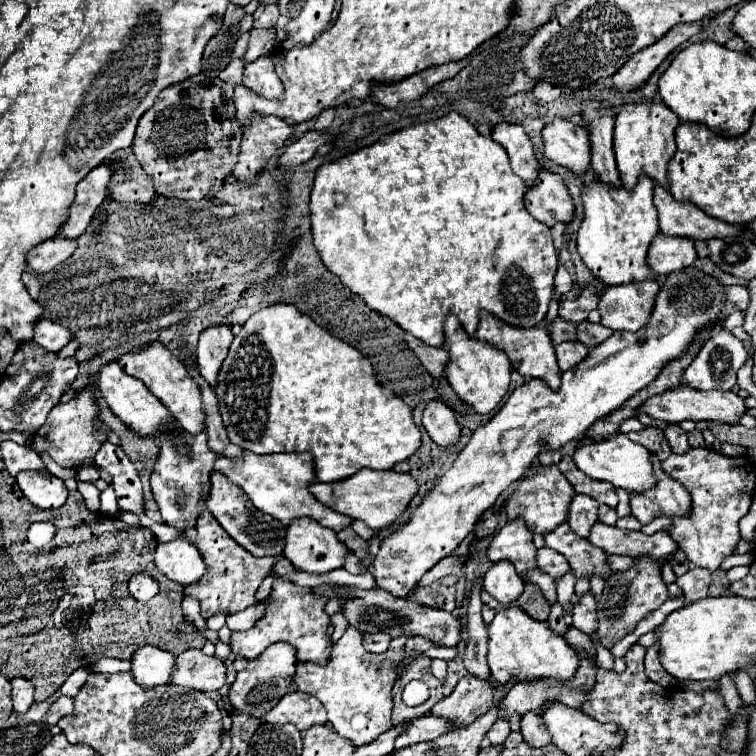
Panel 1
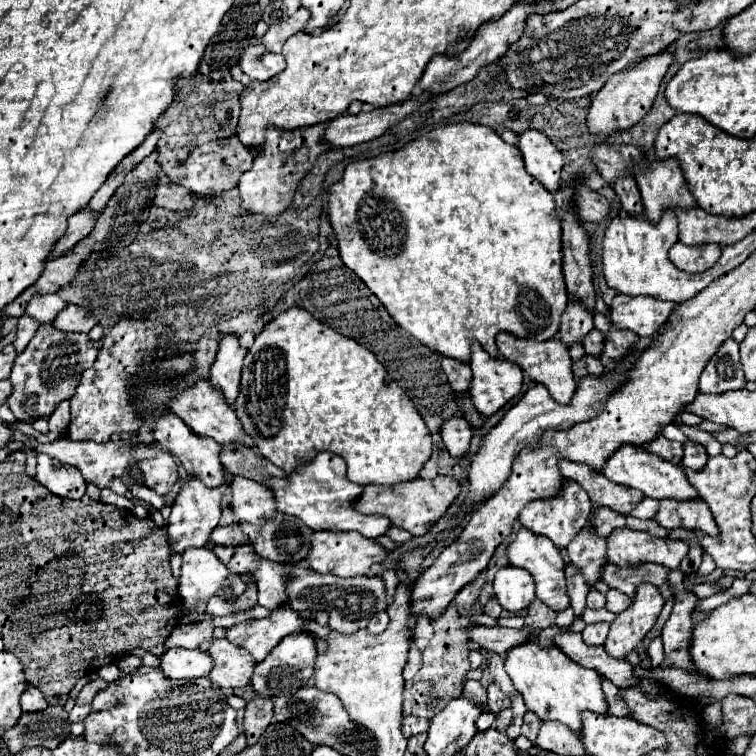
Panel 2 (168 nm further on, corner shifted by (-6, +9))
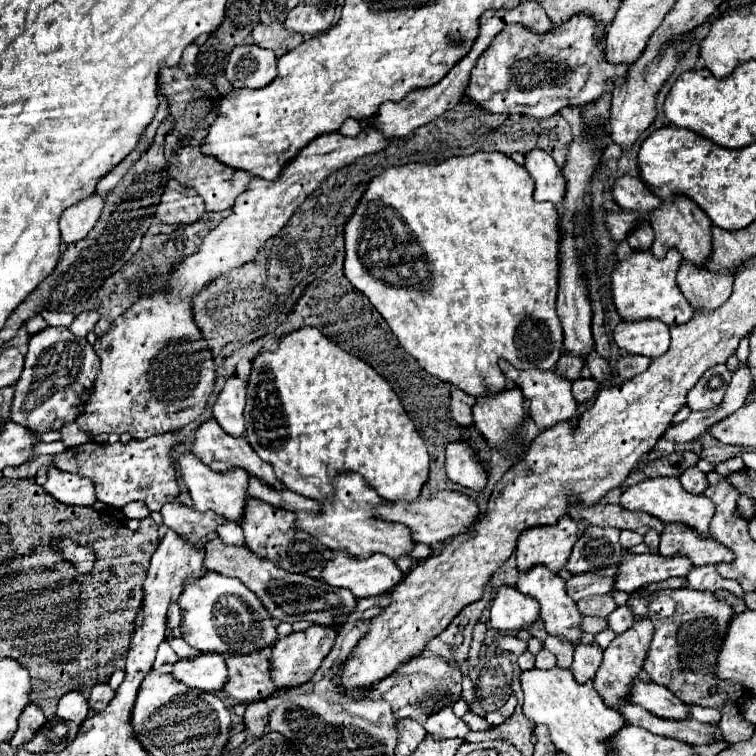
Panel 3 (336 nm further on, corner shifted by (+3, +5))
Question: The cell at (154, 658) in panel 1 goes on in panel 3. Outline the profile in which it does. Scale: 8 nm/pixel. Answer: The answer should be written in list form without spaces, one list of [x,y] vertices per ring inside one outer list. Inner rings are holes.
[[[200,654],[172,664],[172,676],[190,688],[214,692],[224,686],[228,672],[222,654]]]

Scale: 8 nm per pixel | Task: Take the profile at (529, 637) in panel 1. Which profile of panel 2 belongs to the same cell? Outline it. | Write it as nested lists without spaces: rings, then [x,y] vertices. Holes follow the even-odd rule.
[[[537,640],[525,642],[505,656],[505,670],[511,676],[515,688],[521,692],[529,712],[535,712],[539,720],[555,720],[565,724],[577,736],[581,734],[581,712],[589,710],[595,714],[609,714],[609,704],[601,690],[601,674],[589,668],[581,668],[569,660],[559,648],[539,648]]]

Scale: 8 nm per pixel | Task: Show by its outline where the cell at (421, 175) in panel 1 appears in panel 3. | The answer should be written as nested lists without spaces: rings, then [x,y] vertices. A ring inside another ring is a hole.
[[[478,150],[478,152],[474,152],[472,156],[450,156],[448,160],[442,160],[442,162],[438,162],[438,164],[434,164],[434,162],[408,162],[408,164],[402,164],[402,166],[384,168],[378,176],[374,176],[374,178],[366,184],[366,190],[364,190],[362,198],[358,200],[358,204],[356,204],[356,208],[354,208],[354,212],[352,212],[352,216],[348,218],[348,222],[346,222],[346,226],[344,226],[344,250],[346,250],[346,258],[344,258],[344,276],[348,278],[348,282],[350,282],[354,288],[358,288],[358,290],[370,300],[370,304],[380,312],[380,316],[388,322],[390,330],[396,334],[400,346],[402,346],[410,356],[414,356],[414,358],[418,360],[418,364],[422,364],[422,368],[424,368],[428,374],[432,374],[432,376],[436,376],[436,378],[440,378],[440,380],[444,380],[444,382],[450,382],[450,384],[458,386],[460,390],[468,392],[470,396],[484,396],[484,394],[500,392],[500,390],[506,388],[506,378],[504,378],[504,374],[502,374],[500,368],[498,368],[498,358],[508,360],[508,362],[510,362],[512,366],[516,366],[516,368],[548,368],[548,370],[554,370],[554,368],[556,368],[556,362],[558,362],[558,358],[560,358],[560,354],[562,354],[562,326],[560,326],[560,320],[558,320],[558,316],[556,316],[556,292],[558,292],[558,238],[560,238],[560,236],[556,234],[556,232],[558,232],[558,212],[556,212],[556,206],[554,206],[552,202],[536,202],[534,196],[532,196],[532,192],[534,192],[534,182],[532,182],[532,178],[530,178],[530,174],[526,172],[526,168],[520,166],[520,164],[516,164],[510,156],[506,156],[506,154],[502,154],[502,152],[484,152],[484,150]]]

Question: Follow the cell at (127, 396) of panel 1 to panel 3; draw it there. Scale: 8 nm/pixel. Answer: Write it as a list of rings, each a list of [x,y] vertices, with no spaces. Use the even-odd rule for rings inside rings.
[[[174,450],[174,456],[176,456],[176,462],[178,462],[178,470],[180,470],[182,482],[186,484],[196,510],[200,510],[200,512],[214,510],[216,514],[220,514],[220,516],[224,516],[226,520],[232,520],[232,522],[238,522],[242,518],[242,514],[244,514],[244,502],[248,498],[248,494],[246,494],[248,474],[244,470],[230,468],[228,472],[212,472],[192,452],[182,452],[180,454],[180,452]]]

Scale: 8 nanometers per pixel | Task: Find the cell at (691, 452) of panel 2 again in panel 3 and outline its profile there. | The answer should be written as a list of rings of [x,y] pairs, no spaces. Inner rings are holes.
[[[698,466],[688,468],[688,472],[684,472],[684,474],[680,476],[680,482],[682,482],[684,490],[688,490],[688,492],[692,492],[692,494],[702,494],[704,488],[708,486],[706,474],[704,474]]]

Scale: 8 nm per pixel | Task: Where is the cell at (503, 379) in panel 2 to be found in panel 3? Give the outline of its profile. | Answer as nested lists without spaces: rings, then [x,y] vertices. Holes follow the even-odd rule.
[[[504,388],[506,392],[496,392],[490,396],[478,396],[472,408],[474,426],[482,432],[494,448],[504,448],[506,438],[514,432],[516,424],[524,416],[522,392],[518,388]]]

